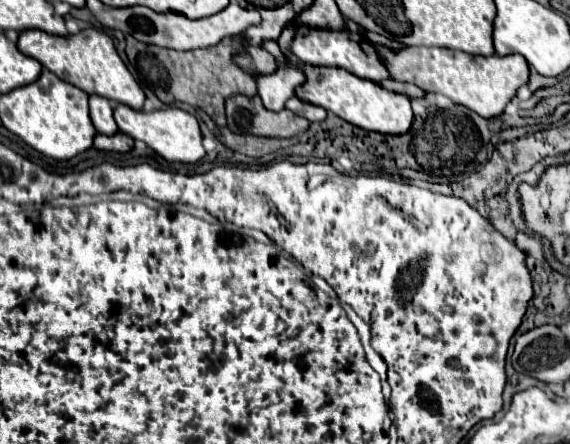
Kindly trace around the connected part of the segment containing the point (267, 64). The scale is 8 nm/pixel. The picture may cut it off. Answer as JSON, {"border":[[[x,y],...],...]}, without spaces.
{"border":[[[257,46],[257,76],[259,74],[271,74],[277,68],[275,58],[261,46]]]}

